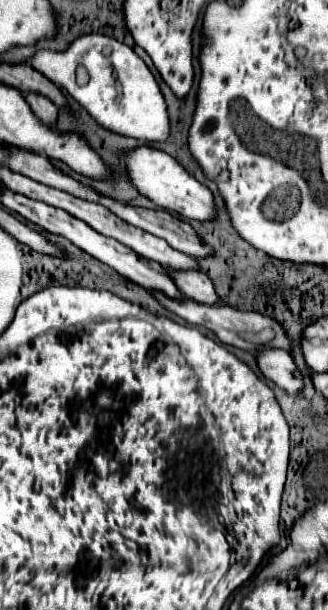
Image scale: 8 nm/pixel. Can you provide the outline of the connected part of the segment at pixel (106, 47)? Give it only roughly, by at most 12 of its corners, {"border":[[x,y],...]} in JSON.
{"border":[[91,33],[31,65],[105,129],[167,137],[159,85],[125,43]]}

